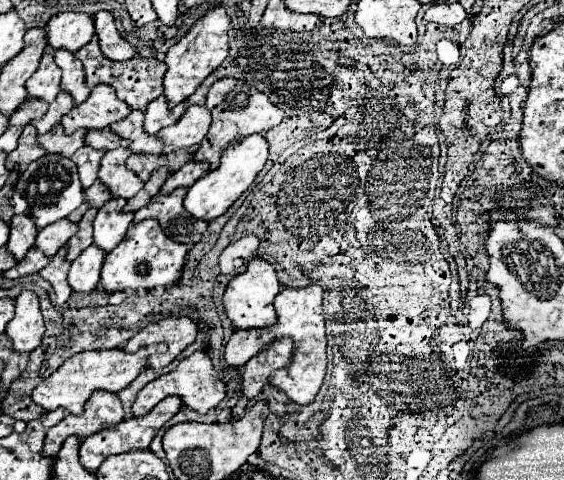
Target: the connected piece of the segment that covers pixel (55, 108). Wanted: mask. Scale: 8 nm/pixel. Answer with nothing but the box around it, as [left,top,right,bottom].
[33,91,73,135]

